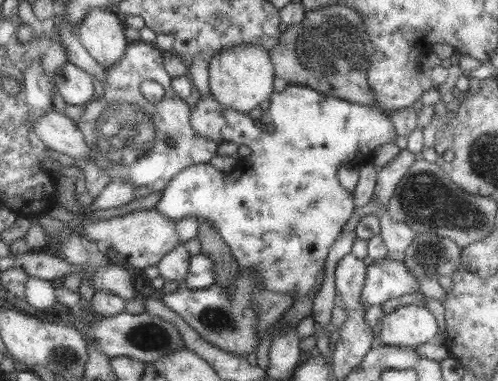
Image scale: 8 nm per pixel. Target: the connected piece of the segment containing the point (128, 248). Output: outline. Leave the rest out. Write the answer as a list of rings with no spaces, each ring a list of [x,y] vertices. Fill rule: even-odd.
[[[155,207],[139,212],[134,211],[109,220],[88,221],[85,226],[82,226],[82,233],[90,240],[98,242],[104,249],[106,247],[114,248],[119,256],[128,260],[133,271],[139,271],[148,266],[157,266],[167,254],[183,244],[176,221],[160,214],[160,210],[156,210]]]

